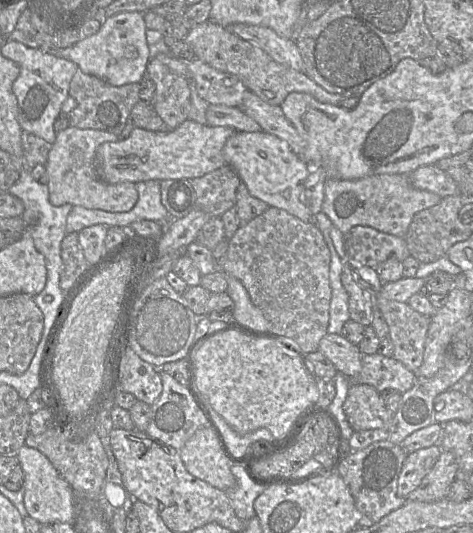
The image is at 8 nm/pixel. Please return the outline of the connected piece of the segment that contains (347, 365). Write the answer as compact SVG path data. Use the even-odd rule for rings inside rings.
M327 334L319 343L319 349L349 379L358 376L362 370L362 354L341 334Z

